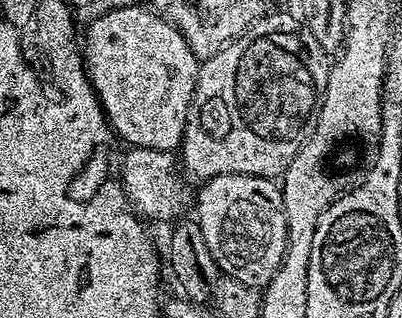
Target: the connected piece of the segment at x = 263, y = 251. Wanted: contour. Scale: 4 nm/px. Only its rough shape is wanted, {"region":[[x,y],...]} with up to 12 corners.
{"region":[[216,173],[193,209],[220,274],[262,290],[287,250],[282,188]]}

